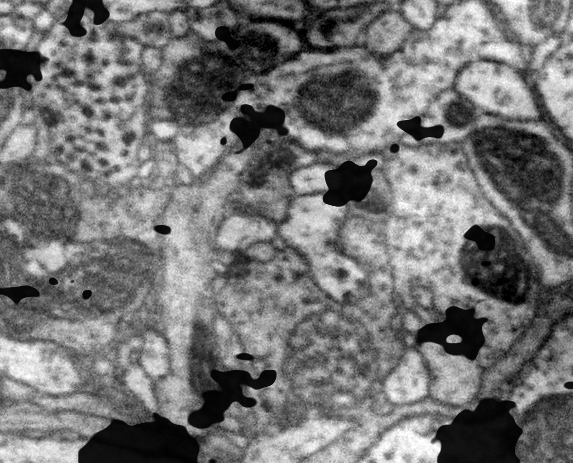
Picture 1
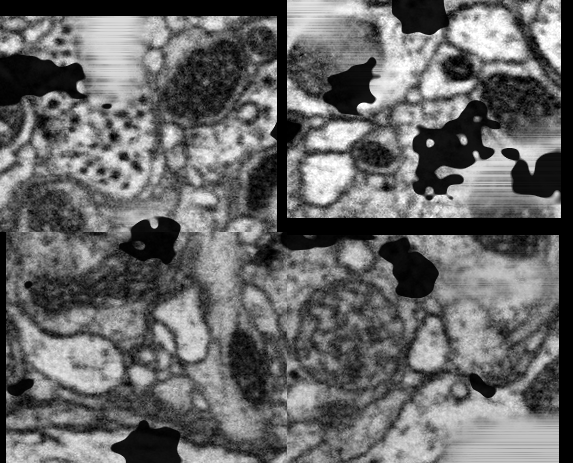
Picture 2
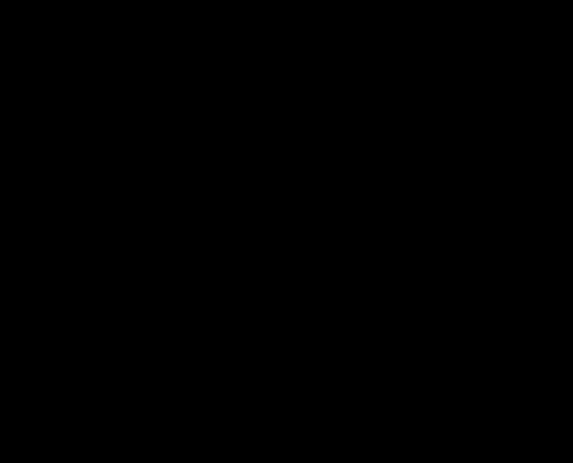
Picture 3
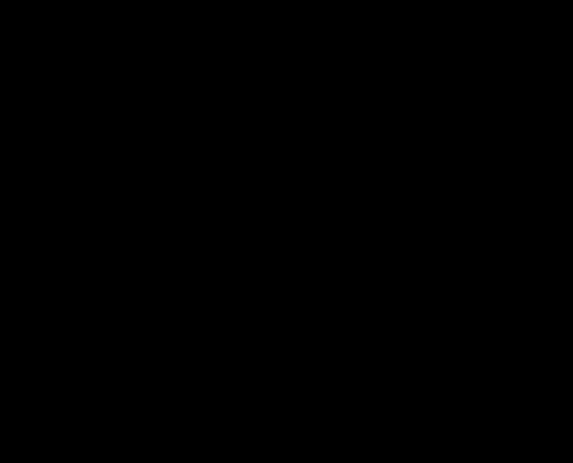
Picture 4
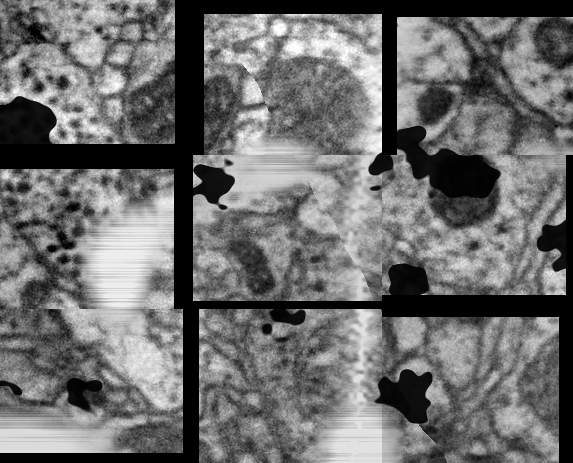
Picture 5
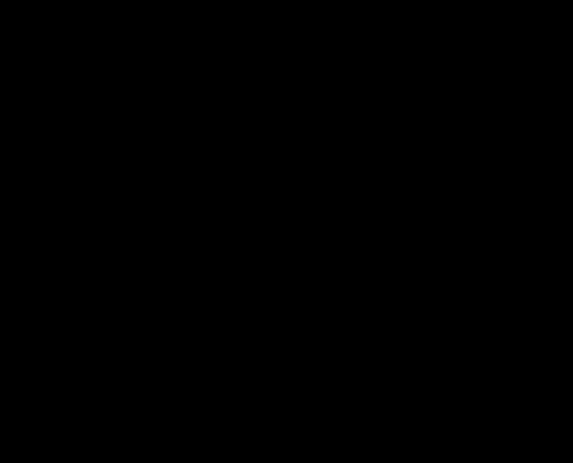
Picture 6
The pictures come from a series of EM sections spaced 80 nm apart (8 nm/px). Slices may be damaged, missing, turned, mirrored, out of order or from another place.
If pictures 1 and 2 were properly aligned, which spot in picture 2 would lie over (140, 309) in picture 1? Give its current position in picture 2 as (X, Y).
(176, 298)

